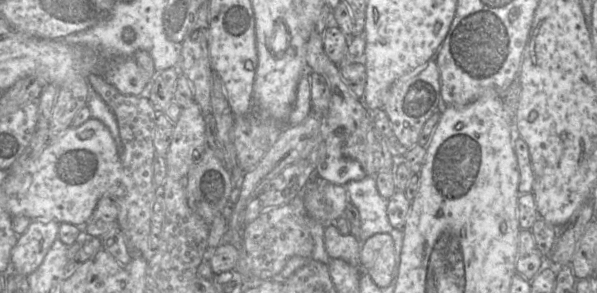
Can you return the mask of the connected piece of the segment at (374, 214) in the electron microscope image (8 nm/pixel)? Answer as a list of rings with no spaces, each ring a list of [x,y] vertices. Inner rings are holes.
[[[369,175],[359,181],[351,181],[346,186],[349,201],[360,214],[361,233],[359,241],[364,242],[377,233],[388,233],[394,241],[395,266],[400,268],[403,246],[403,231],[394,228],[388,219],[388,200],[384,199],[376,185],[376,178]]]

